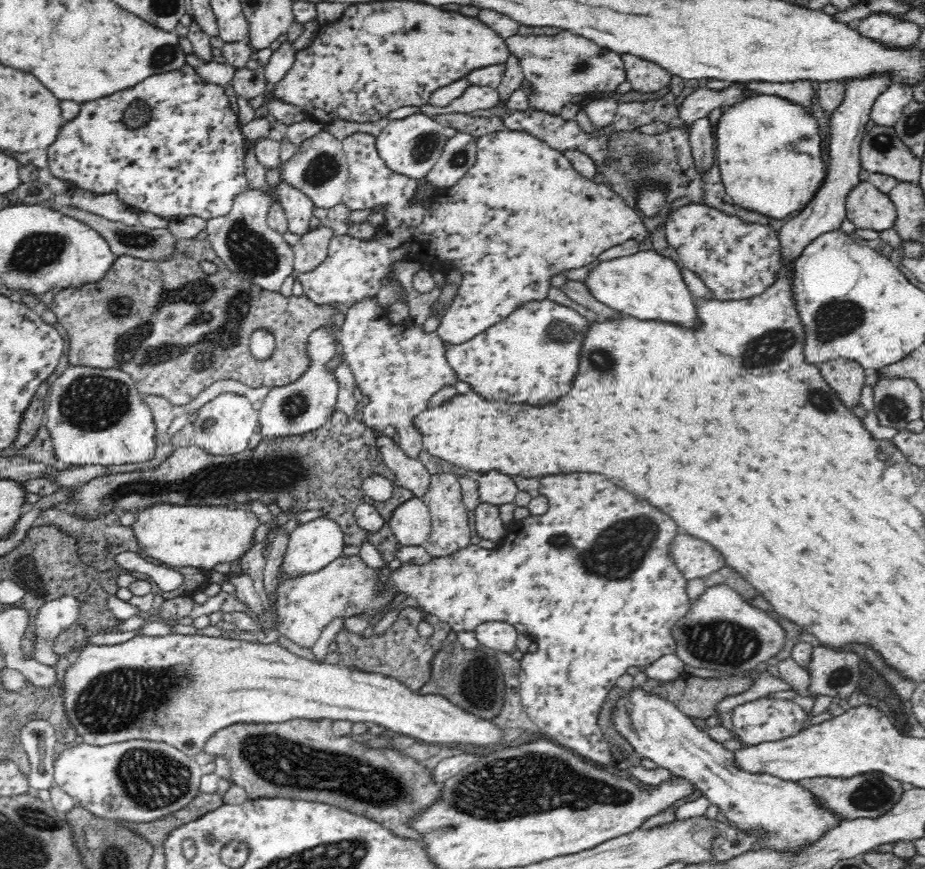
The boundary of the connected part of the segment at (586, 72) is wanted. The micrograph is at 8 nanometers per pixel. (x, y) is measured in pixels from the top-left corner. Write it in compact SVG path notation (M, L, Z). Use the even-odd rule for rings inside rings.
M562 30L556 36L524 38L520 34L514 34L506 38L506 44L510 48L510 54L518 58L524 78L530 82L529 91L526 91L527 108L548 116L560 116L574 98L587 97L588 101L588 96L610 94L628 82L626 63L620 53L604 50L596 42L568 30Z

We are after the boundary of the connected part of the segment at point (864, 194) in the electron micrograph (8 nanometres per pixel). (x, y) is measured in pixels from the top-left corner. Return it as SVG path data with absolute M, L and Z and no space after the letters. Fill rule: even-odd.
M869 180L861 181L846 202L847 217L856 228L864 230L892 230L898 220L898 207L890 195L882 192Z

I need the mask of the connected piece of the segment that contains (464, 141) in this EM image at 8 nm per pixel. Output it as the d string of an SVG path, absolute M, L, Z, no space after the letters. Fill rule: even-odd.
M458 132L446 141L436 166L427 179L430 184L445 188L458 182L478 158L478 141L470 132Z

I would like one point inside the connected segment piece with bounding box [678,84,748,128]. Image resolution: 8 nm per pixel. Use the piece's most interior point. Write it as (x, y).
(700, 103)

